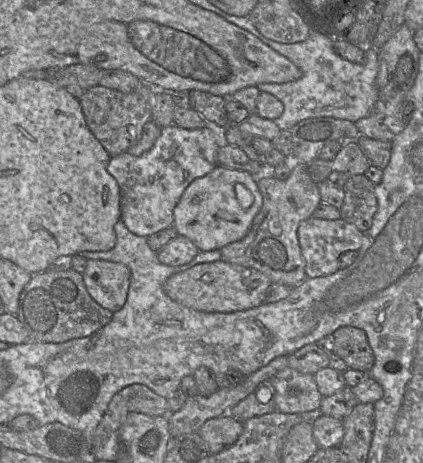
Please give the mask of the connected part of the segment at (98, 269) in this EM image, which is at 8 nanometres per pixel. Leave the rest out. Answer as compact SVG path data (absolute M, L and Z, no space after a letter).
M89 259L83 272L83 280L91 297L114 313L126 302L131 272L123 263Z

